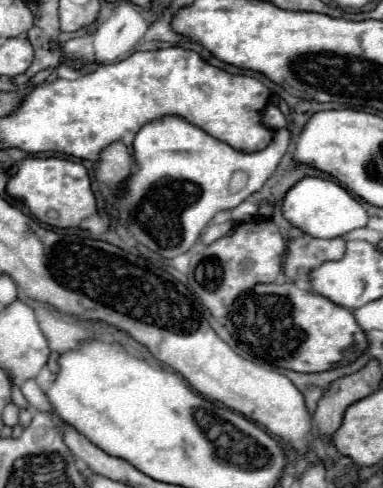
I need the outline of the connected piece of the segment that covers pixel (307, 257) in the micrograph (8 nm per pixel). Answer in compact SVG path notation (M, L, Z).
M301 234L289 244L289 254L285 260L285 278L287 282L305 282L309 270L321 266L327 260L341 260L345 254L343 238L313 238Z

